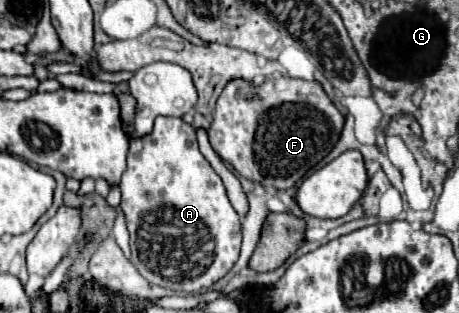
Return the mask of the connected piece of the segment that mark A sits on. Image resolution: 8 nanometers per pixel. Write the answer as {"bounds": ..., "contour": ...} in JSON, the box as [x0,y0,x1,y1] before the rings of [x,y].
{"bounds":[120,116,242,292],"contour":[[[158,116],[150,136],[144,136],[142,140],[130,140],[128,166],[122,174],[120,190],[120,208],[126,212],[130,230],[130,260],[148,282],[170,290],[202,292],[202,288],[210,288],[214,282],[226,276],[238,260],[242,240],[240,216],[232,208],[220,176],[200,154],[194,128],[182,118]]]}

